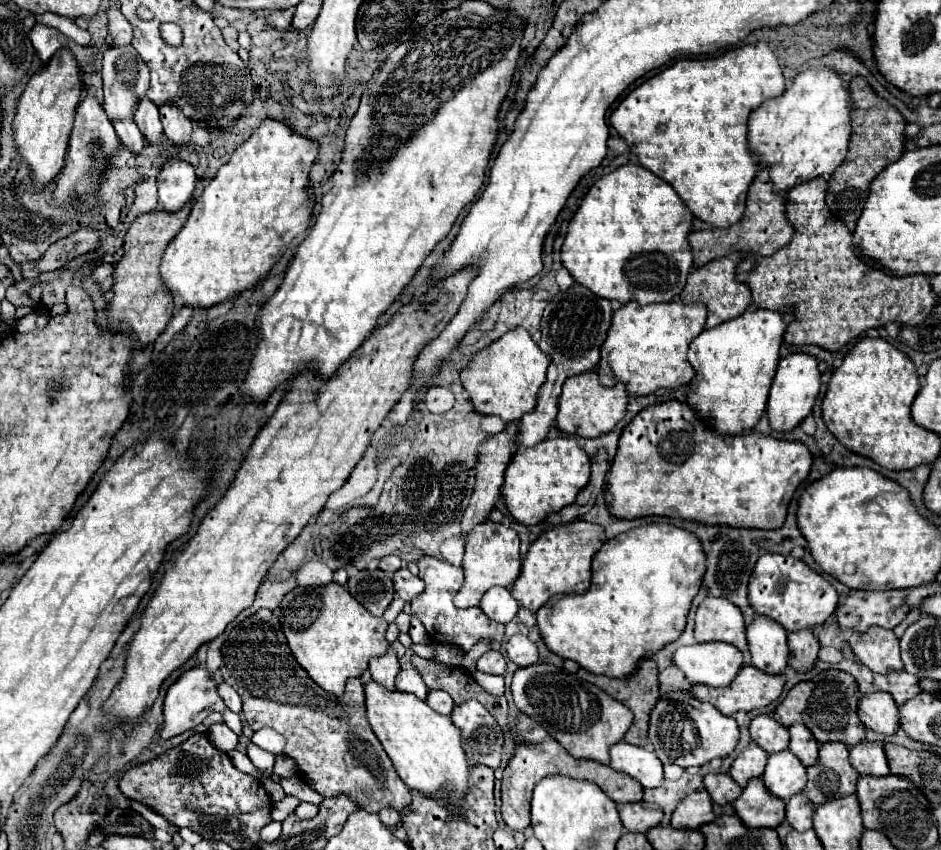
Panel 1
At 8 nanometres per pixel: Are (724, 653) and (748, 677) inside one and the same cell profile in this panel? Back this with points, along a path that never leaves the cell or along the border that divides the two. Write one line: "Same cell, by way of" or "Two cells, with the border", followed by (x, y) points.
Two cells, with the border (693, 684), (704, 684), (705, 686), (715, 688), (727, 687), (734, 681), (740, 669), (747, 662)

